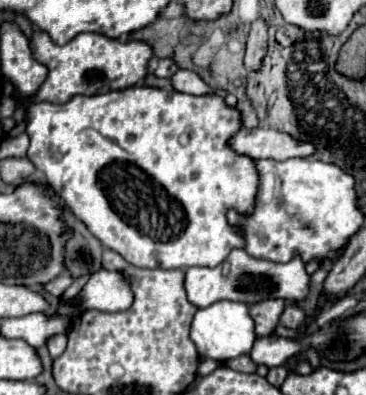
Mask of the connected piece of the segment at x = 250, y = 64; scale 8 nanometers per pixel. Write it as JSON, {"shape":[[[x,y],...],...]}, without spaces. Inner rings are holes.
{"shape":[[[262,19],[254,21],[248,33],[248,45],[246,45],[246,59],[244,67],[246,71],[258,69],[262,57],[266,55],[266,25]]]}

